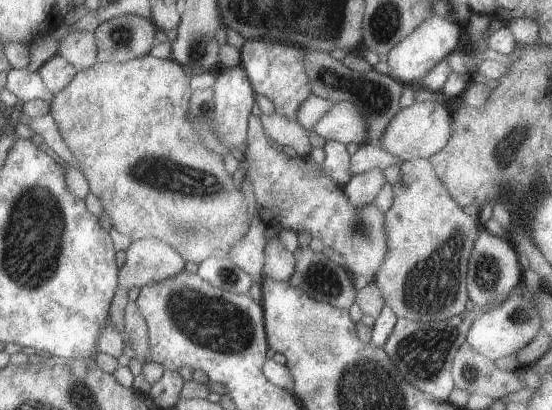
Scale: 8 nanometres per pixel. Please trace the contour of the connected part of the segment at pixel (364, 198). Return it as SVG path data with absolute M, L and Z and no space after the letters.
M373 168L361 174L355 174L351 180L344 185L345 196L351 202L351 208L369 206L379 194L379 190L387 184L383 169Z

